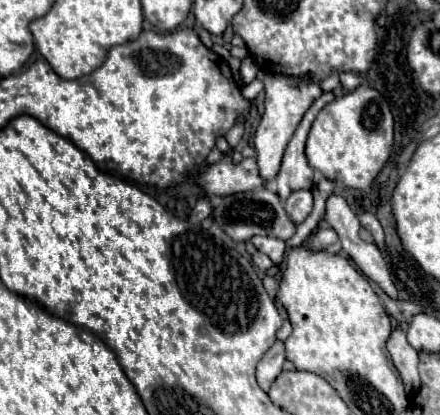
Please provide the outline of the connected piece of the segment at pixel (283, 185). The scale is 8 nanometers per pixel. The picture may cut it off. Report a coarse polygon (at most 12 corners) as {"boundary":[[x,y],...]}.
{"boundary":[[325,91],[295,129],[281,169],[277,193],[285,201],[295,189],[313,187],[305,143],[317,113],[335,99]]}

